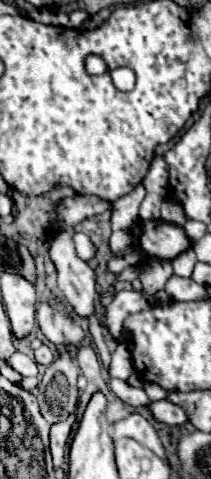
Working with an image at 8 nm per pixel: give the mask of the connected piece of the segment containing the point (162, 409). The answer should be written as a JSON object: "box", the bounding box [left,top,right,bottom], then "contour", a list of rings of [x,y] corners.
{"box":[150,401,186,425],"contour":[[[152,401],[150,403],[150,413],[156,421],[166,423],[166,425],[182,425],[186,423],[186,413],[182,411],[182,407],[170,403],[170,401]]]}

